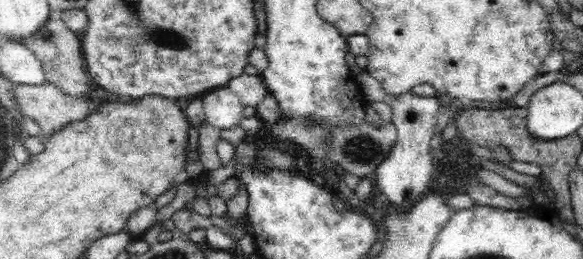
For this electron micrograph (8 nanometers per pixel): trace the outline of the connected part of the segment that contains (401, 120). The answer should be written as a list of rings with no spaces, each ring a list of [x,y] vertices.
[[[367,71],[355,76],[354,84],[361,88],[362,95],[366,101],[383,101],[391,107],[393,113],[393,124],[397,137],[388,151],[388,155],[382,159],[380,165],[374,169],[375,186],[377,193],[390,199],[397,207],[410,209],[414,202],[422,197],[426,191],[434,159],[431,156],[430,140],[434,135],[434,127],[438,119],[438,97],[420,97],[406,92],[402,95],[388,95],[377,80]]]

